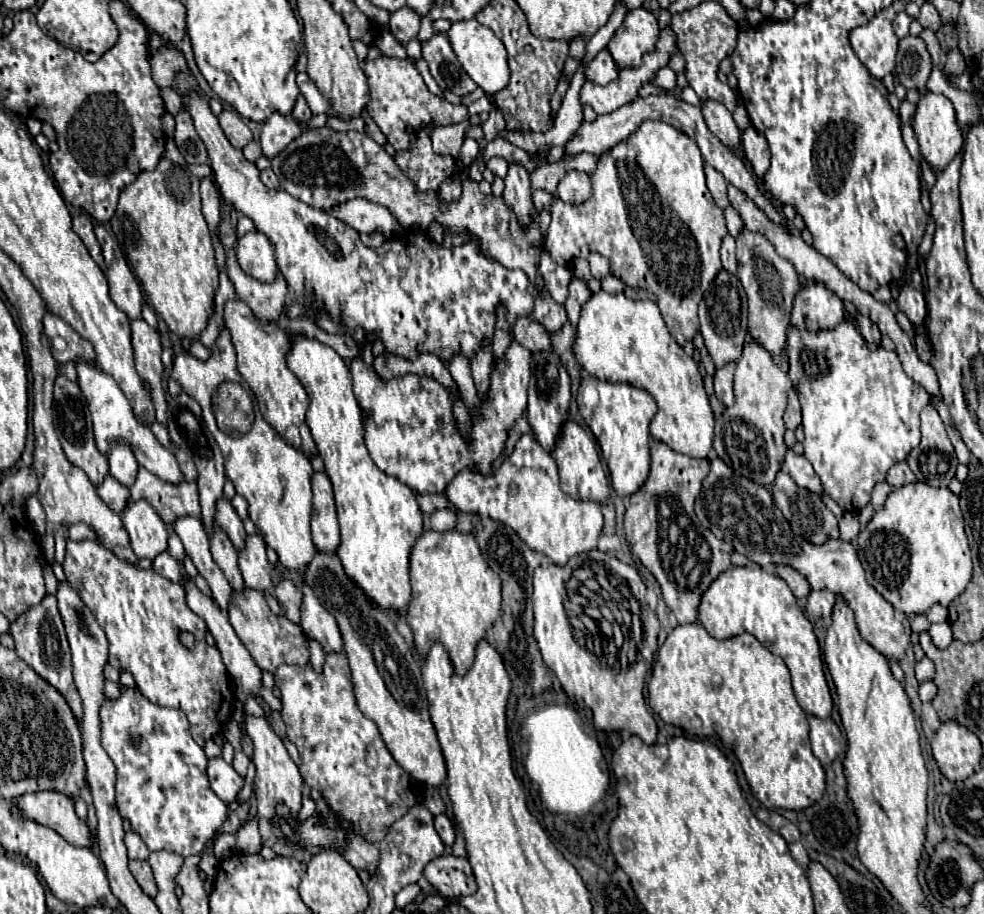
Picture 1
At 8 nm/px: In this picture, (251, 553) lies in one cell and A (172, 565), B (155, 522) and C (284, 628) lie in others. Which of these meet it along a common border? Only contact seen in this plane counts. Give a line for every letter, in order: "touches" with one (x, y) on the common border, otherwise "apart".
A: apart
B: apart
C: touches (255, 589)

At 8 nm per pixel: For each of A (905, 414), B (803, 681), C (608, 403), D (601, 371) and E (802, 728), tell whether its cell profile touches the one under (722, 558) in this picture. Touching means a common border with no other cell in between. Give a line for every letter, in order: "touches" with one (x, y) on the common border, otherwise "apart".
A: apart
B: touches (707, 589)
C: touches (648, 472)
D: touches (678, 452)
E: touches (687, 623)

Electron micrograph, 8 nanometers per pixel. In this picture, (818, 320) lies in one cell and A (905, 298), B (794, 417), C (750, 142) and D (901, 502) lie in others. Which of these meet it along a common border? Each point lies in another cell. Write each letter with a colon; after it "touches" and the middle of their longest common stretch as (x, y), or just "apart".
A: apart
B: apart
C: apart
D: apart

